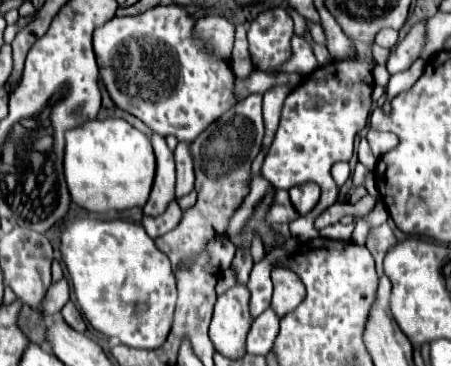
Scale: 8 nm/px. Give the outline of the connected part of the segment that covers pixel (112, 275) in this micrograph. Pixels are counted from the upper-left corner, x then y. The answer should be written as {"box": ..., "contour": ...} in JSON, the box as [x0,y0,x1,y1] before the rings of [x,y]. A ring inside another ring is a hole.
{"box":[60,219,176,349],"contour":[[[78,219],[62,231],[60,257],[68,269],[76,303],[96,331],[106,337],[116,337],[120,343],[134,349],[158,349],[166,341],[176,307],[176,281],[170,259],[154,245],[154,239],[148,237],[142,225],[122,219]]]}

